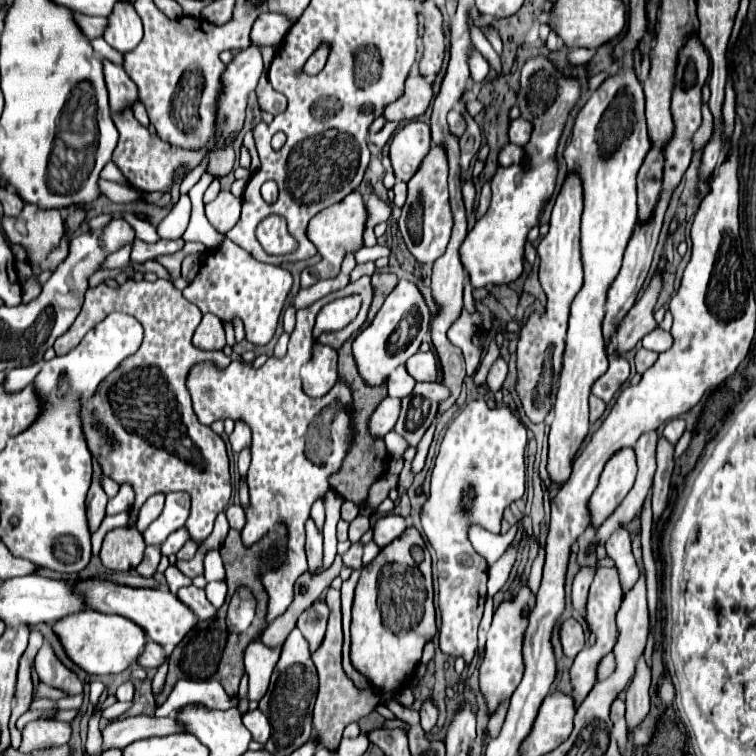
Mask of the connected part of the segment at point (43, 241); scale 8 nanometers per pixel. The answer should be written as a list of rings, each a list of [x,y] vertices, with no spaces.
[[[24,205],[24,211],[20,217],[12,219],[12,217],[4,217],[2,219],[2,229],[8,237],[10,243],[16,243],[16,245],[24,245],[26,253],[28,253],[28,263],[32,267],[32,277],[26,281],[26,285],[22,287],[22,303],[28,303],[32,301],[34,297],[40,295],[42,287],[38,283],[38,275],[42,273],[42,265],[44,265],[44,259],[48,257],[48,253],[52,253],[52,249],[56,249],[56,245],[60,243],[60,239],[64,237],[64,223],[62,223],[62,217],[60,217],[60,211],[58,209],[38,209],[34,205]]]

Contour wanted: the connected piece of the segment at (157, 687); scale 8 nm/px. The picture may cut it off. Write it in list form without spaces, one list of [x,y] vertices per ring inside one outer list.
[[[163,663],[158,669],[157,673],[152,681],[152,692],[154,695],[157,695],[162,691],[166,679],[166,675],[168,672],[168,663]]]

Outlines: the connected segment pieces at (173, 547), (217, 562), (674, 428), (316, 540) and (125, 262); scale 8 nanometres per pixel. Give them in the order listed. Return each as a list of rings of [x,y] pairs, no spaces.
[[[178,529],[178,531],[174,531],[174,533],[172,533],[164,543],[162,543],[162,547],[160,547],[162,555],[178,553],[178,549],[180,549],[188,539],[190,539],[190,535],[188,535],[186,529]]]
[[[211,550],[210,553],[206,553],[203,564],[206,581],[222,581],[224,579],[224,565],[222,565],[219,550]]]
[[[674,419],[674,421],[670,421],[670,423],[666,423],[666,427],[664,427],[664,437],[670,441],[670,443],[674,443],[676,445],[676,441],[680,439],[680,435],[684,433],[684,419]]]
[[[312,519],[306,521],[306,557],[310,571],[322,565],[322,533]]]
[[[125,245],[118,251],[114,252],[107,257],[102,265],[102,270],[112,270],[112,269],[122,269],[125,271],[126,275],[131,278],[134,275],[134,271],[130,267],[130,253],[132,250],[132,245]]]

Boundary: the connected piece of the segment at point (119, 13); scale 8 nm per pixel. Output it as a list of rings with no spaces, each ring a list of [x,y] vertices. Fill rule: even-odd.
[[[118,1],[110,13],[104,41],[120,53],[132,51],[142,39],[142,21],[130,1]]]

